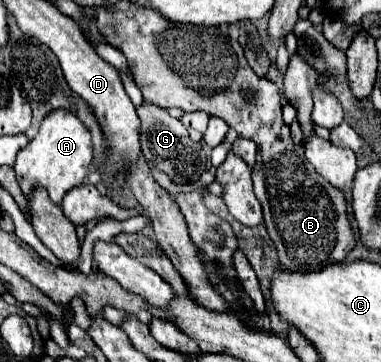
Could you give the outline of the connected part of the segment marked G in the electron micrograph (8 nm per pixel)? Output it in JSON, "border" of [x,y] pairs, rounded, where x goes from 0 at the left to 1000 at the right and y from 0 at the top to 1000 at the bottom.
{"border":[[[375,285],[360,301],[360,318],[365,318],[370,351],[375,351],[370,412],[375,412],[381,445],[391,456],[407,456],[428,478],[438,478],[459,511],[522,500],[522,489],[543,472],[543,423],[528,406],[528,395],[512,395],[496,384],[491,351],[470,329],[454,329],[428,296],[412,296],[402,285]]]}

